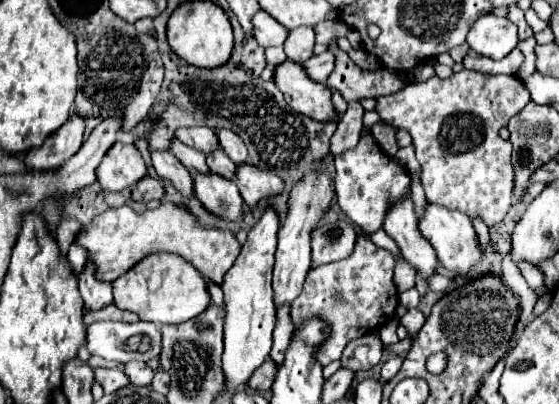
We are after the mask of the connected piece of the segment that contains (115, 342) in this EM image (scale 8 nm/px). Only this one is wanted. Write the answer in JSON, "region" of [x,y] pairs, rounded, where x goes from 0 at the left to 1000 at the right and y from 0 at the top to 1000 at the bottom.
{"region":[[[177,795],[156,809],[156,864],[166,879],[181,879],[191,894],[227,899],[227,894],[256,894],[263,899],[274,884],[288,879],[288,819],[277,800],[206,800],[206,795]]]}

